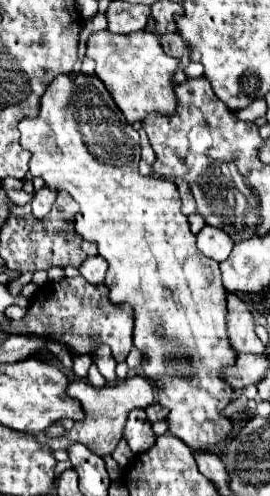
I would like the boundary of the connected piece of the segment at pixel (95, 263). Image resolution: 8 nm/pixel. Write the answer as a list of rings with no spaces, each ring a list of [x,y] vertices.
[[[95,255],[95,257],[87,257],[81,267],[79,267],[81,275],[93,283],[93,285],[99,285],[105,281],[105,271],[107,271],[107,261],[101,257],[101,255]]]

